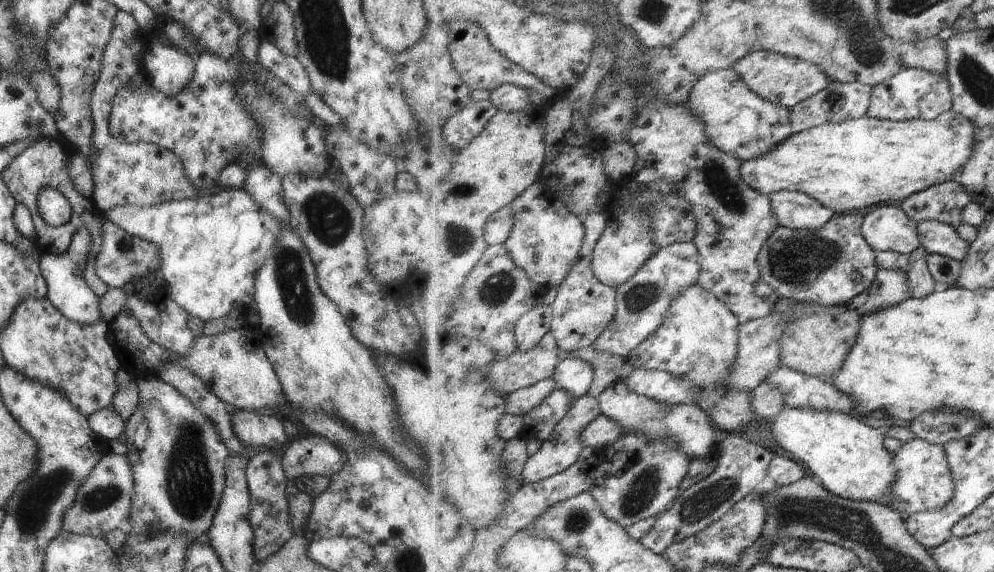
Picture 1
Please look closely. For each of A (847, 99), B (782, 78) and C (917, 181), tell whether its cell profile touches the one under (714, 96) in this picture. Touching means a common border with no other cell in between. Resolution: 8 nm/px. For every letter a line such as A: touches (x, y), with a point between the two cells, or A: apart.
A: touches (791, 121)
B: touches (756, 92)
C: touches (769, 151)

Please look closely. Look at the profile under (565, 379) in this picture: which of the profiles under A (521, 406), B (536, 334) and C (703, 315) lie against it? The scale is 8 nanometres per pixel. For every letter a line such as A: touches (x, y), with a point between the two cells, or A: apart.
A: touches (556, 381)
B: apart
C: apart

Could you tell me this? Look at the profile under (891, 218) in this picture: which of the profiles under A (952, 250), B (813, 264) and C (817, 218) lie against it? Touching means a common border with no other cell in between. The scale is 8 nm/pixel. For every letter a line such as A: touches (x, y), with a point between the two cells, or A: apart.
A: touches (918, 234)
B: touches (865, 237)
C: apart

